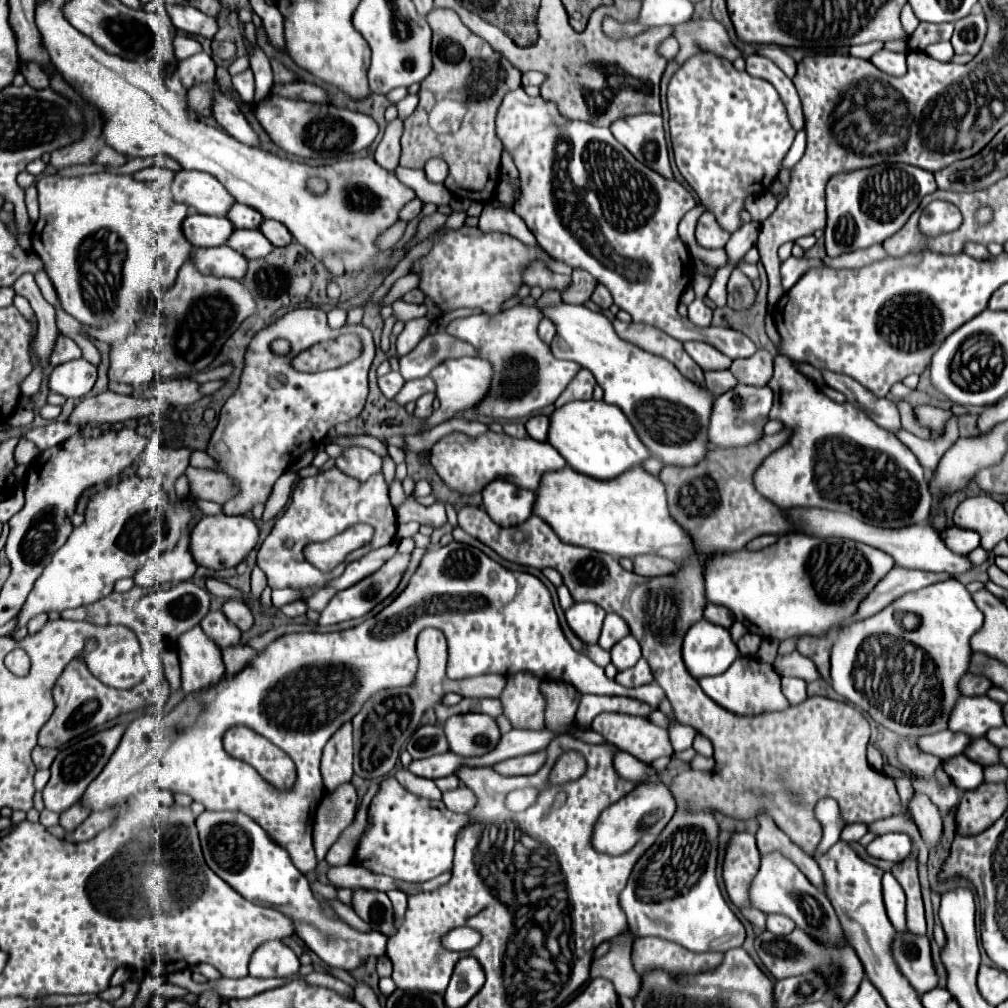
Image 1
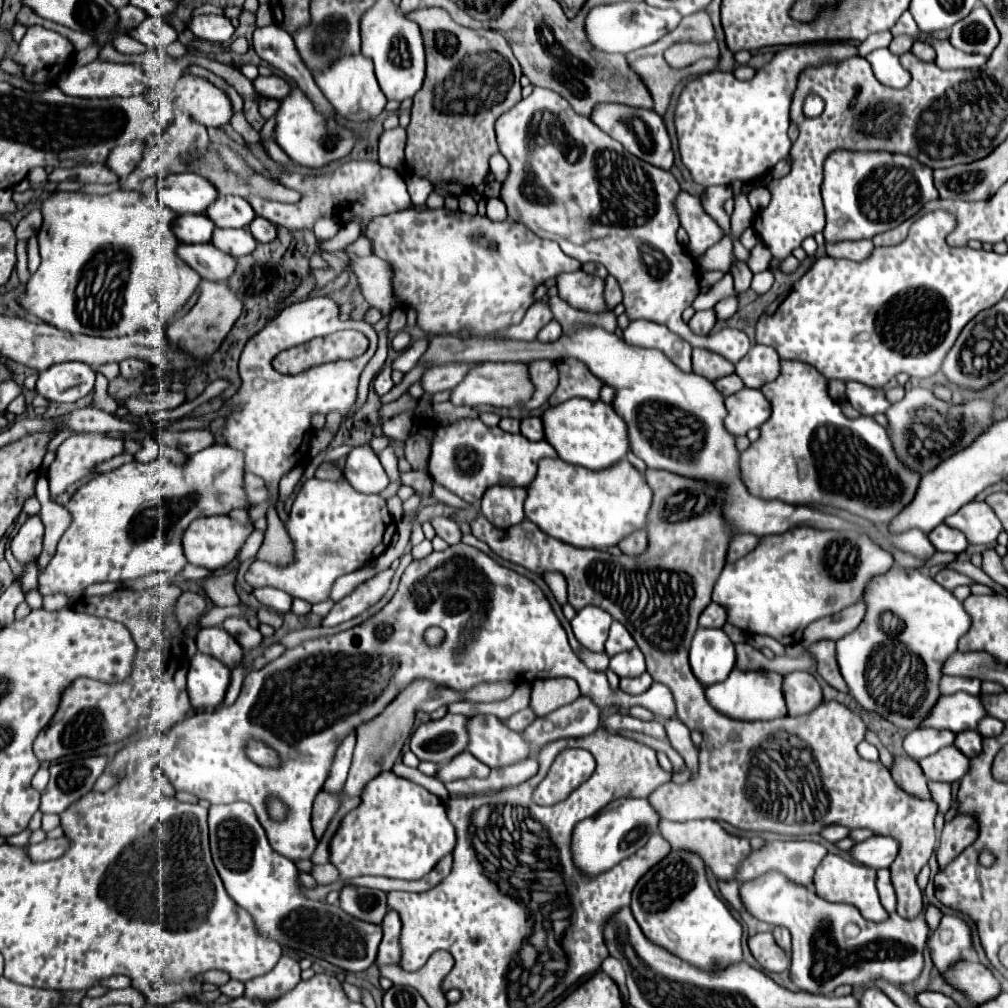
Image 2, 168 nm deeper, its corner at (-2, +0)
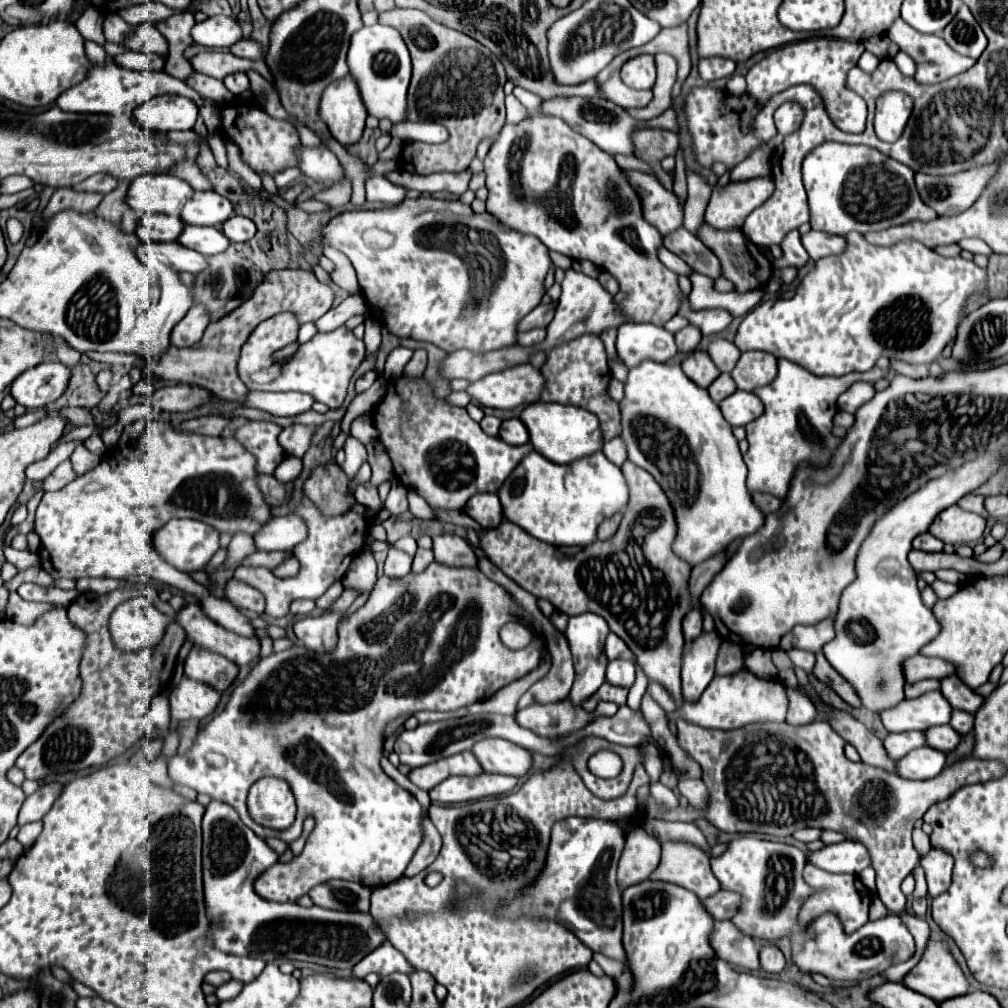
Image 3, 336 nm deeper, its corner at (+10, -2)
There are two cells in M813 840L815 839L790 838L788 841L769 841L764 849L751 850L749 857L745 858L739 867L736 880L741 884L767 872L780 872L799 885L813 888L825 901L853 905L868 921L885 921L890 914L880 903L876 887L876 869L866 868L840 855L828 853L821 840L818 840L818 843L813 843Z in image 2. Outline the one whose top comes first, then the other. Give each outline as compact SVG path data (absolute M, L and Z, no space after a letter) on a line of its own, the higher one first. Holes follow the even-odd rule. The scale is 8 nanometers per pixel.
M790 838L788 841L769 841L764 849L751 850L749 857L745 858L745 861L739 867L736 880L741 884L744 881L756 879L767 872L780 872L799 885L813 888L815 870L820 865L821 860L828 854L821 840L818 840L818 843L813 843L813 840L815 839Z
M828 853L821 860L820 865L815 870L813 889L825 901L853 905L868 921L879 923L890 916L880 903L876 887L876 869L858 865L857 862L848 861L840 855Z

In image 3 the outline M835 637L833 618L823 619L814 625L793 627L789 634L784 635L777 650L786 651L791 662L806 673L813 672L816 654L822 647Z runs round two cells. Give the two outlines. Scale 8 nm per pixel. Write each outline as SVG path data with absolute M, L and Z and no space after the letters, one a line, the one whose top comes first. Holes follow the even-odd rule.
M833 618L823 619L814 625L800 625L793 627L789 634L784 635L777 650L789 652L790 649L802 649L816 653L835 637Z
M790 649L787 653L791 662L793 662L797 668L803 669L808 674L813 672L816 662L816 653L802 649Z

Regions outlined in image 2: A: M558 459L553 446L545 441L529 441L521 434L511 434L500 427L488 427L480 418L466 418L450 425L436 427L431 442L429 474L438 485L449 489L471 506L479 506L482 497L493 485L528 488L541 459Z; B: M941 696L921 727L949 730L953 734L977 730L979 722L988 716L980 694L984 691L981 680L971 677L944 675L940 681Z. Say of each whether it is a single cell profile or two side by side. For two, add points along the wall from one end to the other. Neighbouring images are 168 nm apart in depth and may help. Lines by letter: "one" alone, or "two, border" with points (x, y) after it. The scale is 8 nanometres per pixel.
A: one
B: two, border (941, 694), (963, 691), (979, 695)

